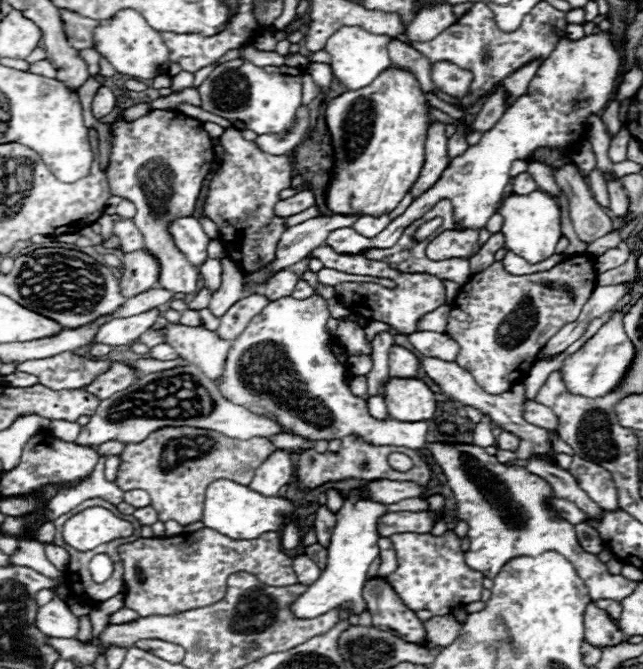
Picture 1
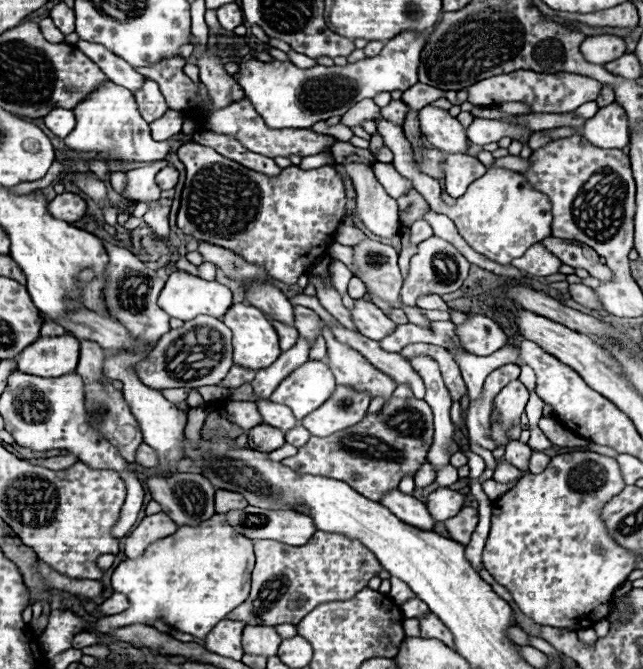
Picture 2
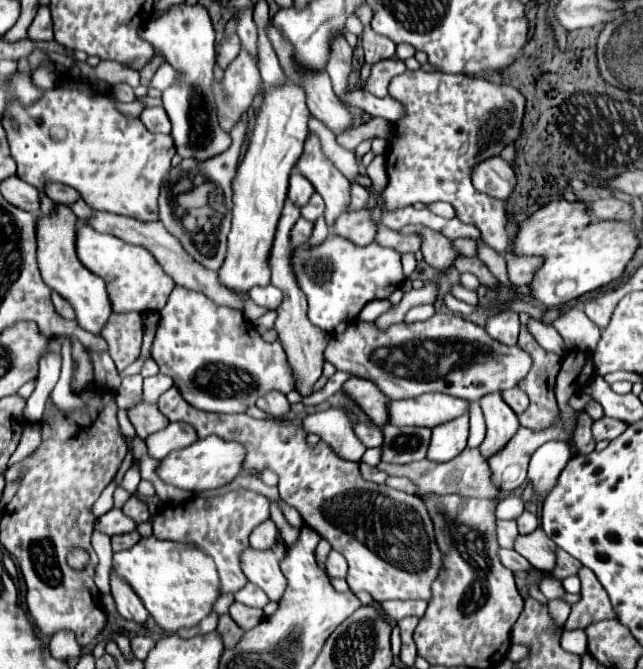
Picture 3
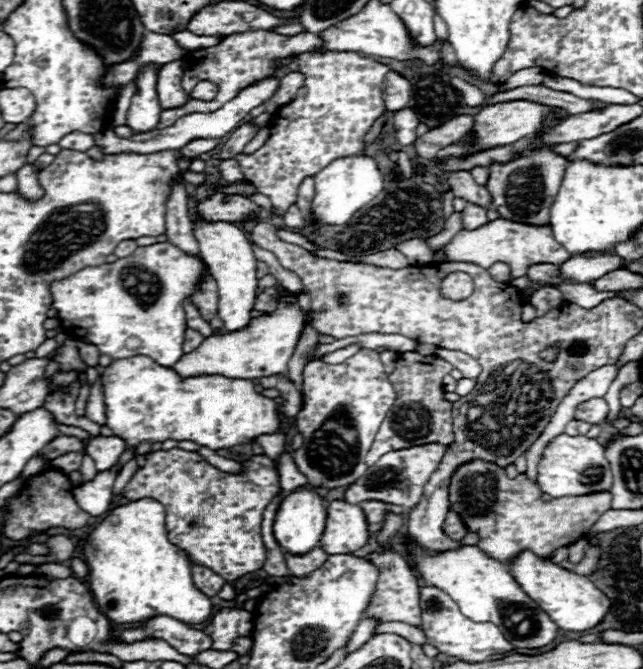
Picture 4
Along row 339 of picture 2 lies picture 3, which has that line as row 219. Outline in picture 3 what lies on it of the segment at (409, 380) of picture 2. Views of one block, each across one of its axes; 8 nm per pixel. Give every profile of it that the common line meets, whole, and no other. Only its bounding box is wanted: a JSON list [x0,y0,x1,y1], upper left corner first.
[332,210,376,246]

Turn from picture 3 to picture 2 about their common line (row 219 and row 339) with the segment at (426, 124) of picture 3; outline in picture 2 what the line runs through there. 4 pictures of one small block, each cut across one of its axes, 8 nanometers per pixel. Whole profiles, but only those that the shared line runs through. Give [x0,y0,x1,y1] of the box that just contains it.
[352,300,508,356]

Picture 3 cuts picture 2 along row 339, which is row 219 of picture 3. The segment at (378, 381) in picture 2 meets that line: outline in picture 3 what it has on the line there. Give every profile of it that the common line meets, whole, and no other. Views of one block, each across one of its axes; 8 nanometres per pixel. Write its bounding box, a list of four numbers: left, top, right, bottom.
[294,132,350,226]

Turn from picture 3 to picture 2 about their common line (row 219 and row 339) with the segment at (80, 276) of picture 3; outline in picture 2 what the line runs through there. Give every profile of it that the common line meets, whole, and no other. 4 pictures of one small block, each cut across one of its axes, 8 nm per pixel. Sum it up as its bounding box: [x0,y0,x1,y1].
[18,334,80,378]

